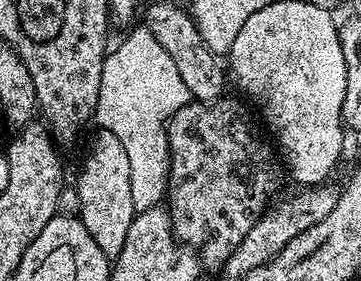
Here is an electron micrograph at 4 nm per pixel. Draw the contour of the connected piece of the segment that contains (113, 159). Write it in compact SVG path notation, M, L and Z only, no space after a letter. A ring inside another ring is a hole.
M102 129L97 133L75 180L81 206L79 218L87 233L95 237L95 245L99 245L105 255L115 257L127 241L127 229L131 229L135 214L131 197L131 164L122 142L114 133Z

